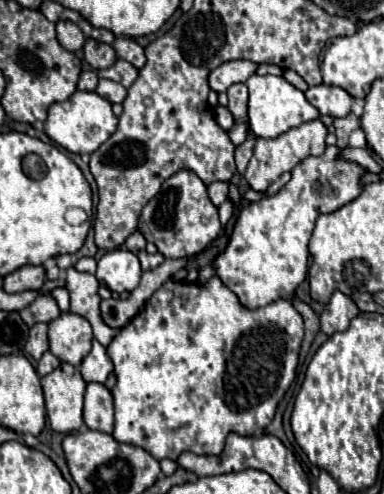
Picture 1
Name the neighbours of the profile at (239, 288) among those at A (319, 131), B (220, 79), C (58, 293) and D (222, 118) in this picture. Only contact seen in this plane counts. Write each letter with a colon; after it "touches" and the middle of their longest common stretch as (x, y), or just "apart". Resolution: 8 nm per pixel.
A: touches (308, 157)
B: apart
C: apart
D: apart

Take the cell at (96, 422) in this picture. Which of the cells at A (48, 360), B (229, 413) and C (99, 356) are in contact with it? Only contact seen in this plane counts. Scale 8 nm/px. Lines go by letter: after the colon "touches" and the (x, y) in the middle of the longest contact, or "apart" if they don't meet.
A: apart
B: touches (113, 411)
C: touches (95, 382)

